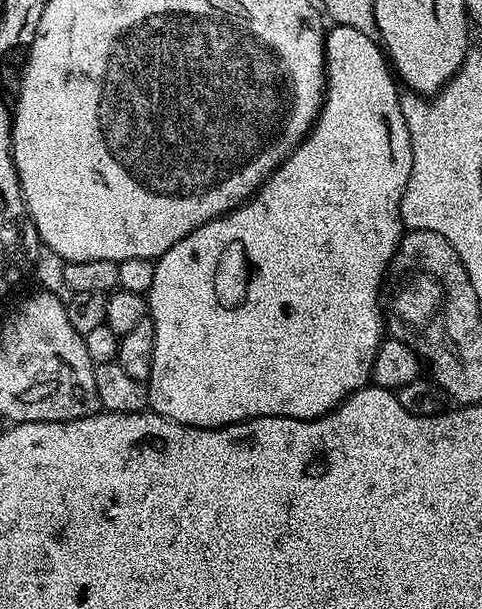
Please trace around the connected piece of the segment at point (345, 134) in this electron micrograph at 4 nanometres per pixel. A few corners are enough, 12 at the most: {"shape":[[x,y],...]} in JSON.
{"shape":[[369,33],[146,294],[148,408],[317,420],[371,381],[412,143]]}

